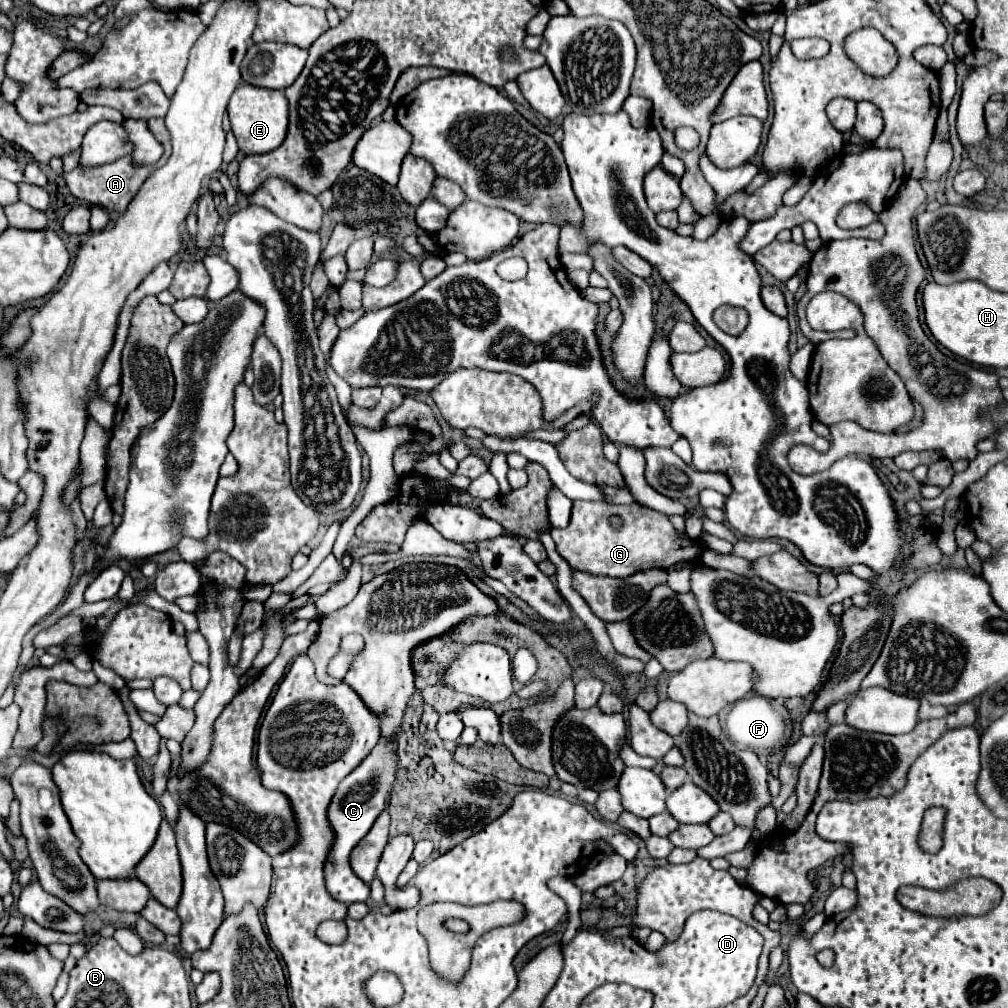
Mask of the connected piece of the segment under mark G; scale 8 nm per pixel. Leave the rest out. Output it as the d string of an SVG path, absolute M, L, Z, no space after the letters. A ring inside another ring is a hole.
M576 500L572 506L570 524L564 530L552 532L558 554L574 568L588 572L592 576L610 576L610 578L628 578L636 572L648 568L668 570L678 562L696 562L702 556L700 540L690 538L688 534L678 534L670 524L668 516L644 508L638 502L634 504L606 504L606 502L590 502ZM618 514L624 520L620 530L612 530L610 516Z

